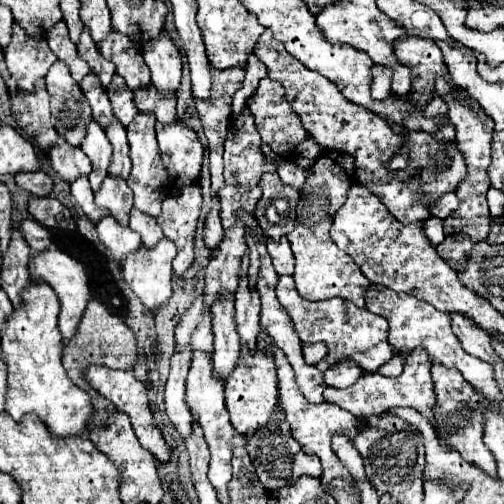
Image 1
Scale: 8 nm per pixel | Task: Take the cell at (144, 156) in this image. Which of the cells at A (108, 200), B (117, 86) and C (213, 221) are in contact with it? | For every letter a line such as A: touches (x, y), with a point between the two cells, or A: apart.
A: touches (131, 190)
B: touches (132, 119)
C: apart

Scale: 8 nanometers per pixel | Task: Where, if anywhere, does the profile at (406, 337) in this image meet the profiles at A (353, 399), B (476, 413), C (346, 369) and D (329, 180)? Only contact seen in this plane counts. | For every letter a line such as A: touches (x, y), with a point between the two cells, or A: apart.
A: touches (417, 348)
B: touches (462, 375)
C: apart
D: touches (364, 295)

